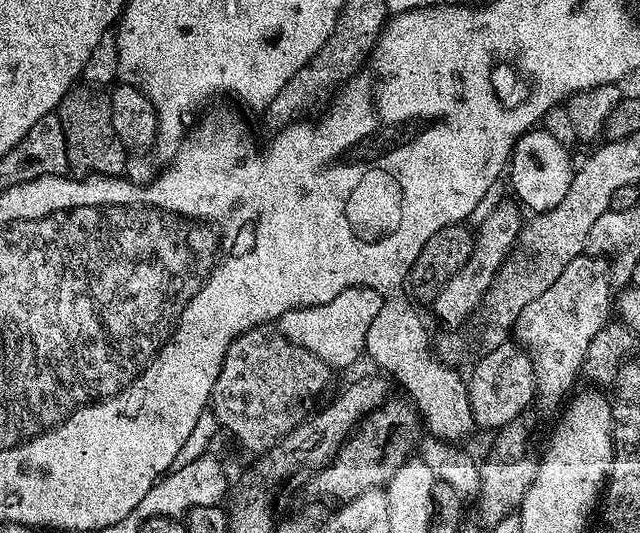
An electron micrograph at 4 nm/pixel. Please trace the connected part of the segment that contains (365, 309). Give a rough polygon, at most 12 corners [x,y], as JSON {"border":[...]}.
{"border":[[348,288],[276,326],[320,360],[365,351],[383,295]]}

